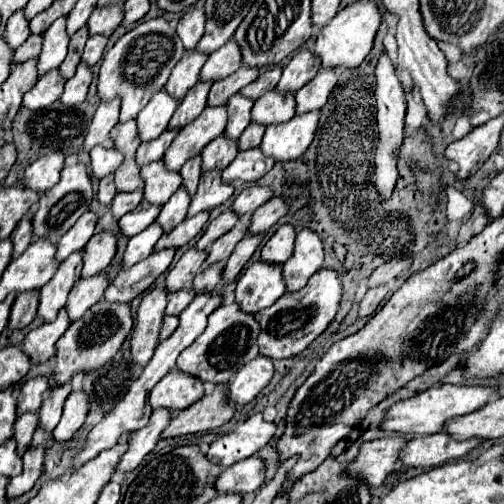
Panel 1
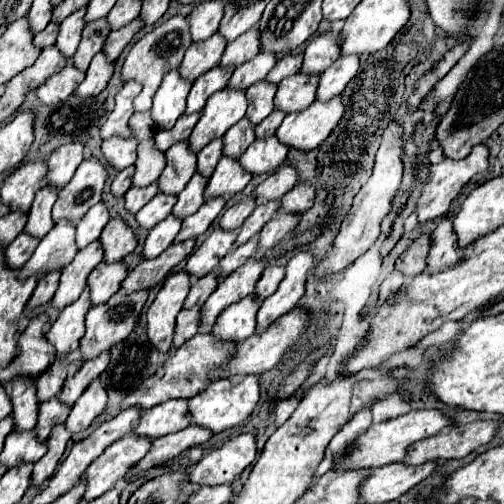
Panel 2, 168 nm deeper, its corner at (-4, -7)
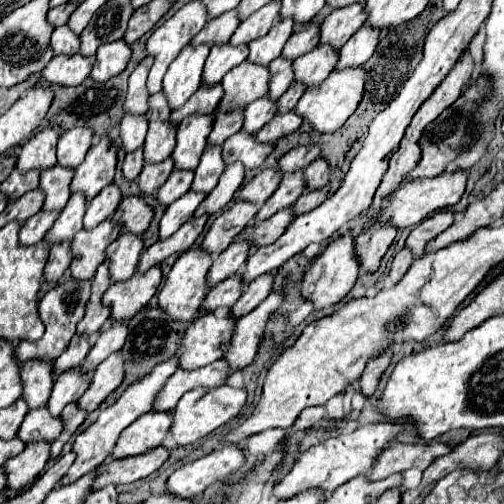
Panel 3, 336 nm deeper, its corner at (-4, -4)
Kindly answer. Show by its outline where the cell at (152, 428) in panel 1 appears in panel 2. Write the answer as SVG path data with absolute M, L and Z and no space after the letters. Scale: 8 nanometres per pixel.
M122 436L116 444L110 444L100 458L96 458L84 478L88 480L86 500L102 496L106 490L112 490L118 480L126 480L128 472L136 466L136 460L142 460L148 454L152 440L140 440L140 436Z

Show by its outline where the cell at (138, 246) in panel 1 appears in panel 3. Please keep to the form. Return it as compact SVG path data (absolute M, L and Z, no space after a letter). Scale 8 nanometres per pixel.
M188 191L184 193L180 199L176 199L172 205L168 205L162 221L160 221L160 239L168 239L170 235L174 235L182 223L186 223L196 207L204 201L206 193L196 193L196 191Z

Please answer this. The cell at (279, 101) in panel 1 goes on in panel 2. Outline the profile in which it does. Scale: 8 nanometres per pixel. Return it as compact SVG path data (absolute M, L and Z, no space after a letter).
M294 74L284 78L278 84L278 92L274 96L274 110L280 110L284 114L302 112L304 108L308 108L308 104L314 102L316 86L318 86L316 76Z

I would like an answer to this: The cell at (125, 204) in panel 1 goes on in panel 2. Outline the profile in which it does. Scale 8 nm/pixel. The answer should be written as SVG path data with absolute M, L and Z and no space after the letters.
M156 182L146 186L146 188L130 188L126 194L124 194L124 208L130 212L130 214L136 214L142 206L146 206L154 196L158 194L158 186Z

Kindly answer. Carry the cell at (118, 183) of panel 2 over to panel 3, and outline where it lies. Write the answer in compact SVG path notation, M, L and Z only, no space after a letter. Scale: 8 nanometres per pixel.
M140 147L140 149L136 149L136 151L132 151L132 153L126 155L124 167L122 167L126 179L136 179L140 175L140 171L144 167L144 155L142 153L144 153L144 149Z

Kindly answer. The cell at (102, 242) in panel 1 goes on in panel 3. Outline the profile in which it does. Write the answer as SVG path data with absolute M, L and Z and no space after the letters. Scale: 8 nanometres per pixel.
M130 195L130 197L122 199L122 203L118 205L118 209L116 209L116 213L112 217L116 221L124 223L124 231L142 235L148 229L150 221L154 217L154 211L142 197Z

